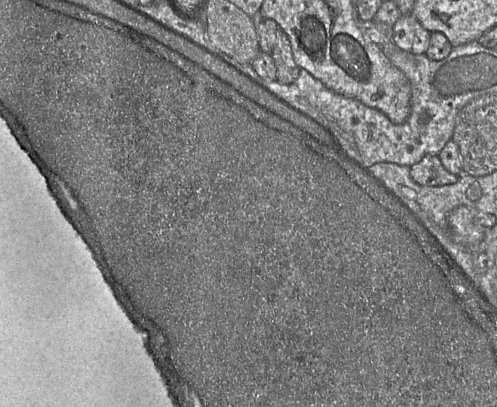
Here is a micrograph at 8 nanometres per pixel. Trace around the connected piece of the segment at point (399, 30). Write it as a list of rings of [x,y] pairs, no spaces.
[[[412,14],[401,16],[393,30],[393,42],[401,50],[415,55],[426,53],[431,33]]]

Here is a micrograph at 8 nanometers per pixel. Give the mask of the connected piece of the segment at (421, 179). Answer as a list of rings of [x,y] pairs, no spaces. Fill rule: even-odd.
[[[426,155],[410,167],[411,178],[421,186],[443,186],[454,184],[459,175],[445,169],[438,155]]]

